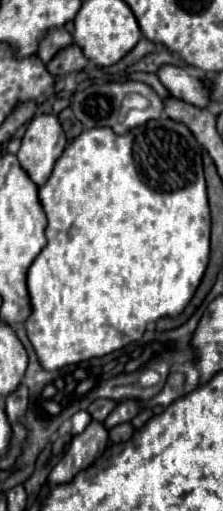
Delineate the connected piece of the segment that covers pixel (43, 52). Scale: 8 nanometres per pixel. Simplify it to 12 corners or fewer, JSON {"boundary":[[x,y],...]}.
{"boundary":[[49,28],[37,56],[47,64],[73,38],[65,28]]}

